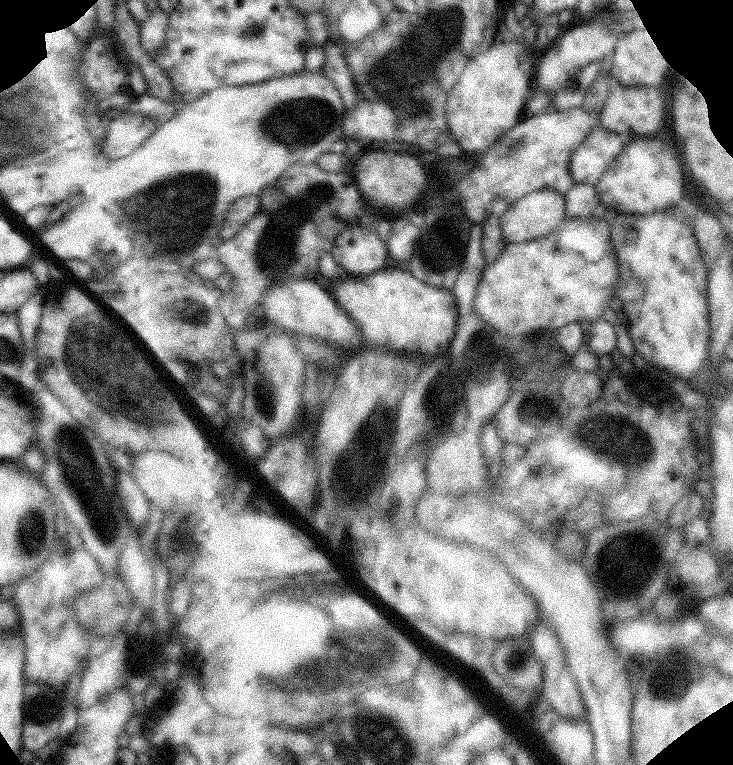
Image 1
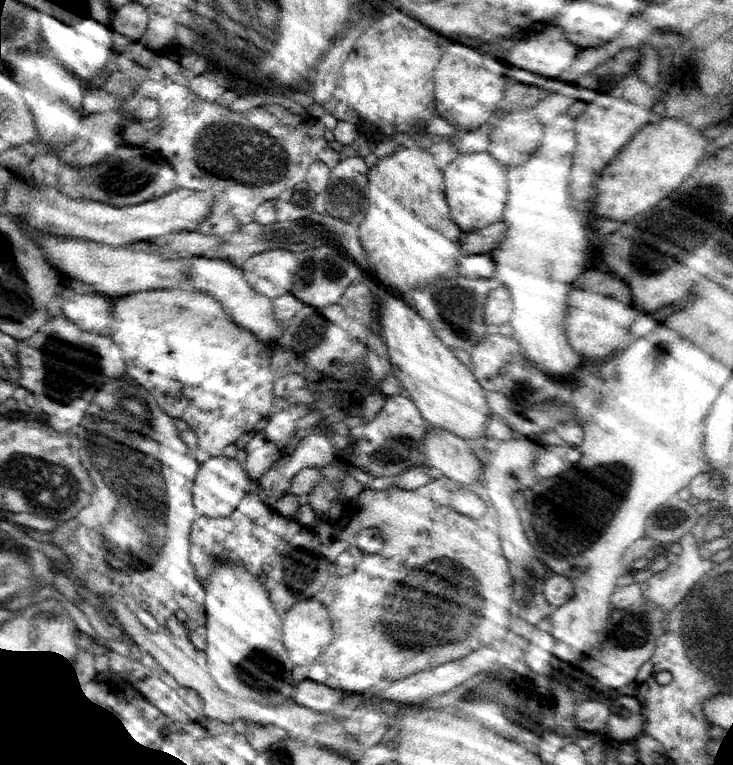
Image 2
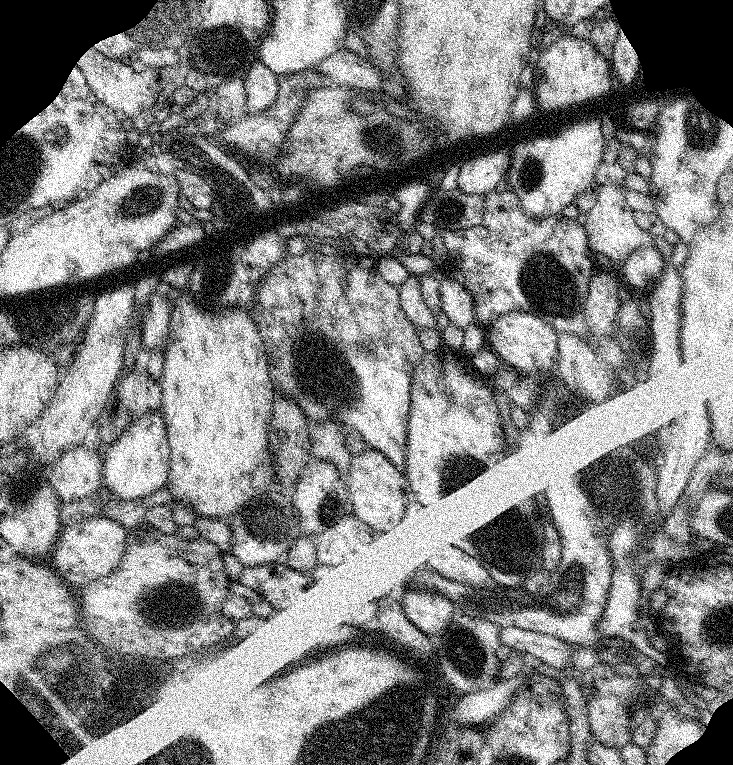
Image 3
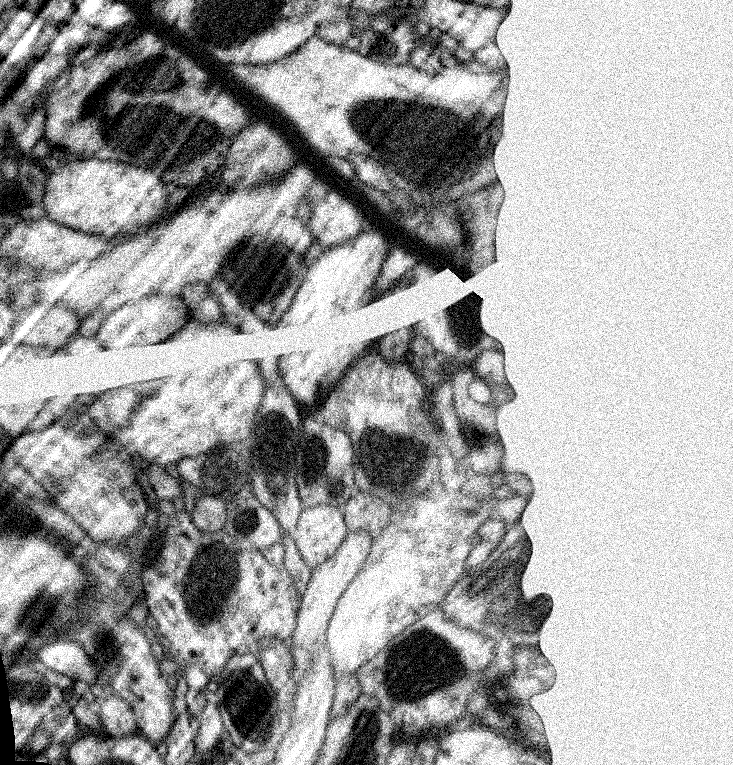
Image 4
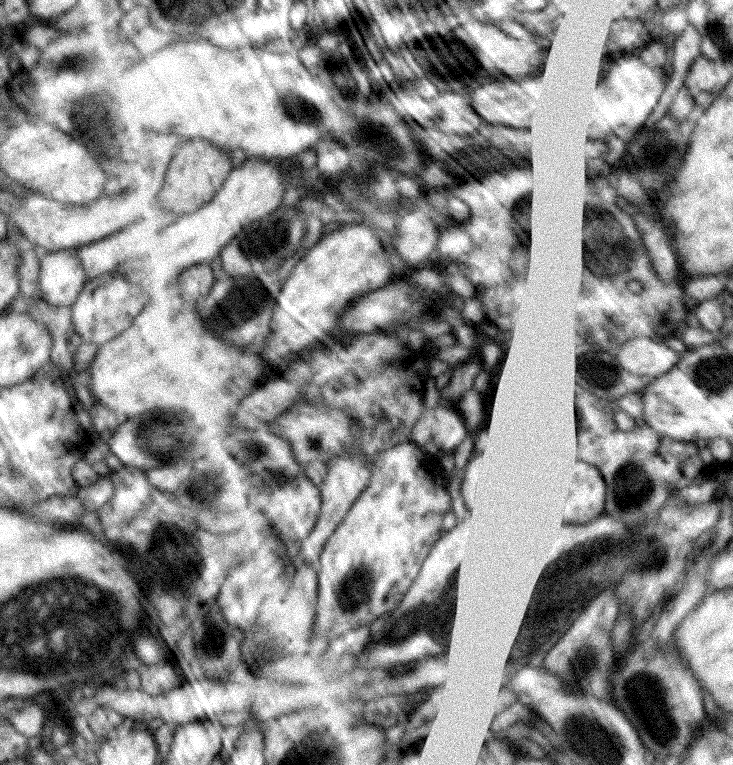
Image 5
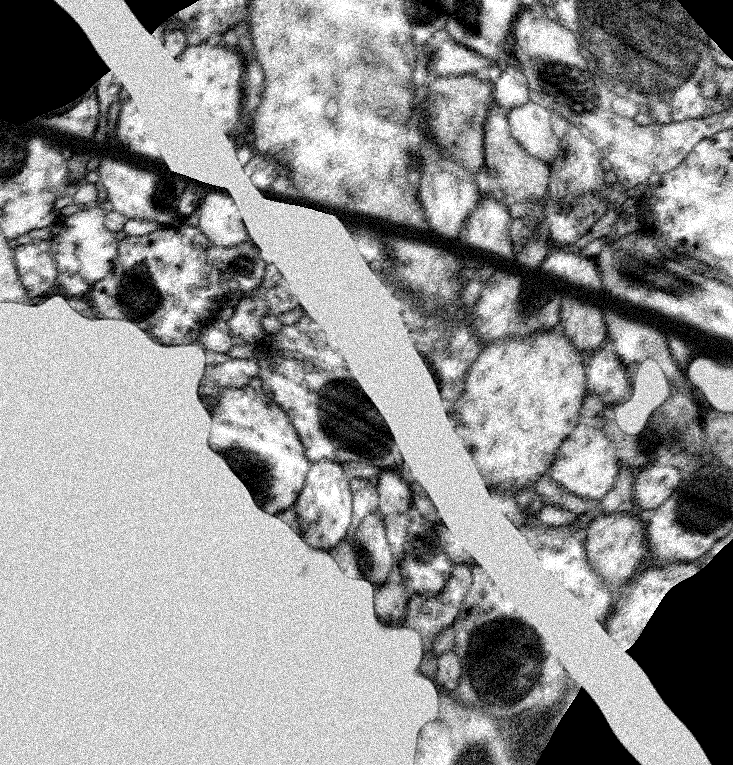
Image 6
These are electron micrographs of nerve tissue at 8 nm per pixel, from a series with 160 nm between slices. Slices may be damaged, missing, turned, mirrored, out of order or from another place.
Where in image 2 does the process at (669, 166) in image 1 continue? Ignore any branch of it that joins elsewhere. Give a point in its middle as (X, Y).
(467, 75)

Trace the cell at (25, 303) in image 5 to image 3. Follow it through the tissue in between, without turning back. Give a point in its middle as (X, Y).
(128, 514)

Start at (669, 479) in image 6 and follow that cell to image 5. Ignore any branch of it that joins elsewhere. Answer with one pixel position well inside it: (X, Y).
(62, 277)

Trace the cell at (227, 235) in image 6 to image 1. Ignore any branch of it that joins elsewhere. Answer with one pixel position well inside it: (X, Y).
(167, 480)

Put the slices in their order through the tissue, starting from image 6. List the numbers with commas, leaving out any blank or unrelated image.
6, 3, 5, 2, 4, 1

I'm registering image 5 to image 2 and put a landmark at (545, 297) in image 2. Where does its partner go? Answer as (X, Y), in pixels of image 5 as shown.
(188, 245)

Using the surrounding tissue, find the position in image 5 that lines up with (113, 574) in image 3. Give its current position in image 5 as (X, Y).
(15, 375)

